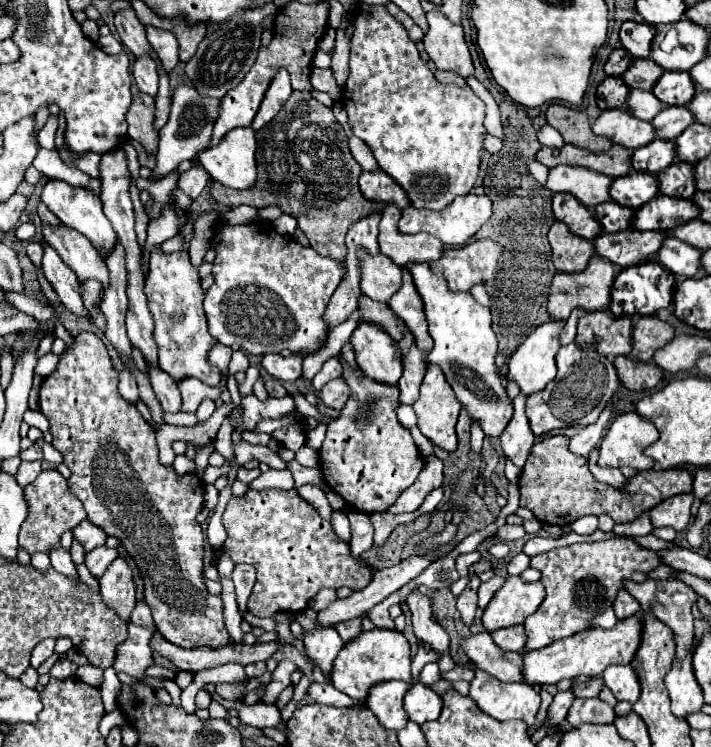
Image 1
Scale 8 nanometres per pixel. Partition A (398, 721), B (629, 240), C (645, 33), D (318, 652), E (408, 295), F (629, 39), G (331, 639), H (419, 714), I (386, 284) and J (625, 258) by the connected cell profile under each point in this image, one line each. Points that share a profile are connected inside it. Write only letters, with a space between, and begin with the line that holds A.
A
B J
C F
D G
E
H
I

